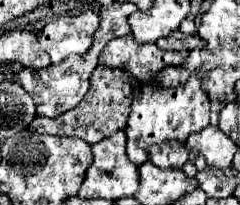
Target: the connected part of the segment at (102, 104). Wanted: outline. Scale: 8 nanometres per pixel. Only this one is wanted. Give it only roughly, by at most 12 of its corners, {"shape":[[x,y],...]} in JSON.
{"shape":[[97,66],[65,136],[97,144],[123,130],[141,82]]}

